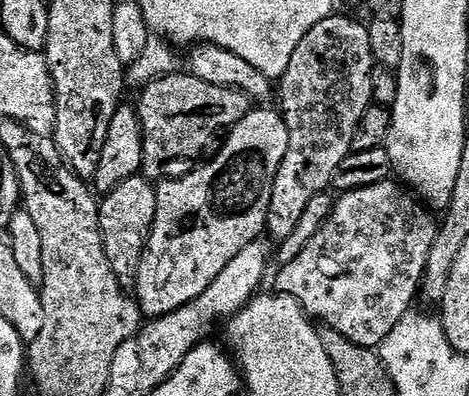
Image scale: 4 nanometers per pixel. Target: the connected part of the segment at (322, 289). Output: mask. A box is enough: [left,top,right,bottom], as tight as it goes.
[273,180,439,348]

